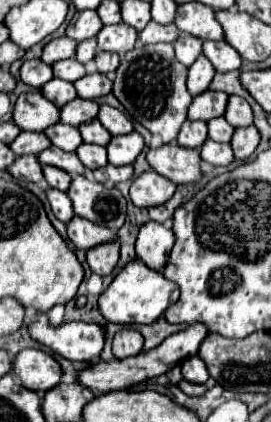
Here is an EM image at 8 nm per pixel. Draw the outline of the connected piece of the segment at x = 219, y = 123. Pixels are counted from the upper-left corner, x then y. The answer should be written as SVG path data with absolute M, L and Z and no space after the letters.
M225 118L209 120L207 126L209 126L209 138L211 140L215 140L215 142L231 142L231 136L233 136L235 128Z

